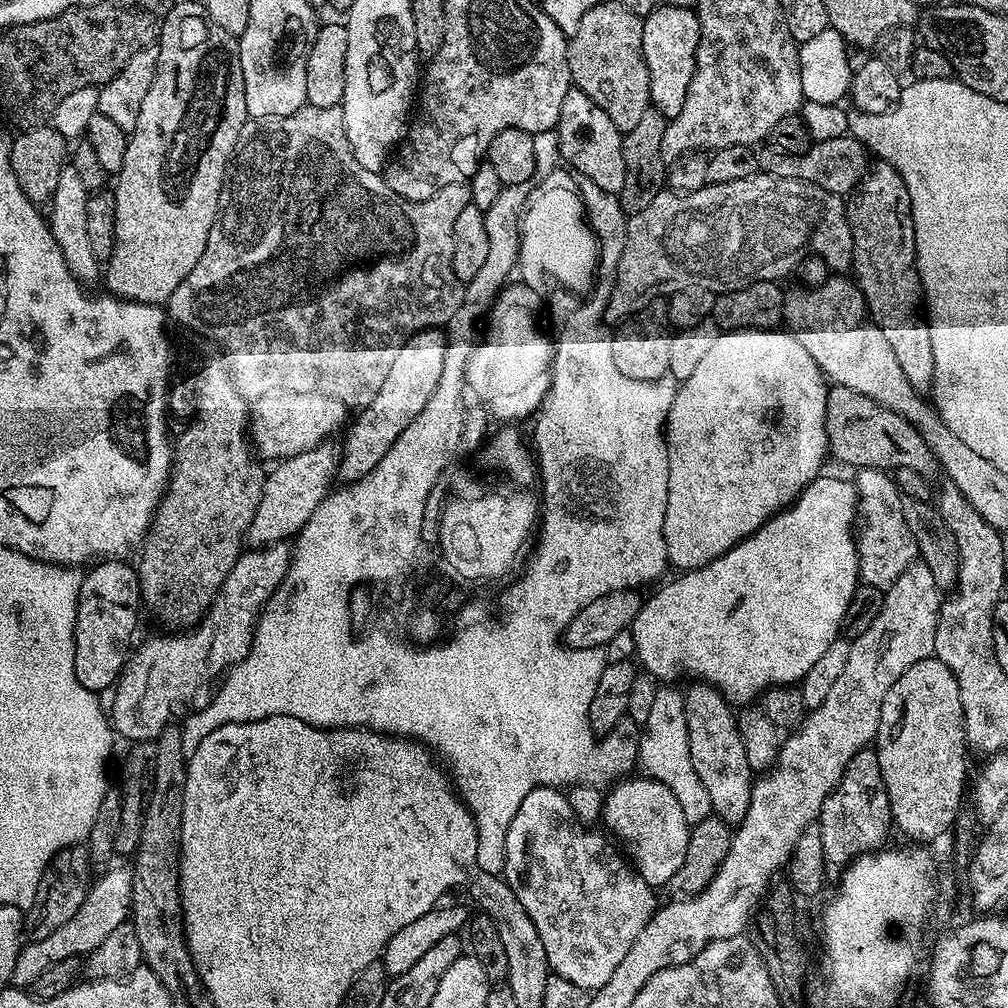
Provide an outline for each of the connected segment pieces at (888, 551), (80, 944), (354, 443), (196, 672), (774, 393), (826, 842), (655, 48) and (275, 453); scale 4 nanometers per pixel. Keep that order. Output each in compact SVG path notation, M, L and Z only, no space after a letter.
M861 468L855 473L856 553L860 567L859 583L886 590L917 559L916 539L902 518L902 493L895 479L882 468Z
M128 866L115 868L108 870L113 870L113 872L106 873L101 880L93 879L91 881L82 906L78 906L78 914L74 914L74 918L70 918L70 922L66 922L66 926L58 926L58 930L54 930L54 934L50 934L41 940L29 939L21 947L12 975L12 984L15 987L27 989L35 980L42 978L43 972L50 970L50 966L58 966L58 962L66 962L66 958L87 956L98 946L102 946L102 942L106 942L106 938L110 938L110 934L114 934L114 930L118 930L118 926L122 926L129 919L132 907L132 869Z
M434 328L415 332L402 346L402 350L398 350L390 371L382 381L382 390L374 394L374 402L359 409L357 416L360 417L356 421L353 419L343 433L344 448L342 444L338 476L345 485L354 484L373 472L378 462L386 458L386 450L394 446L398 434L402 434L402 430L406 430L406 426L410 426L410 422L414 422L414 418L426 410L426 402L434 398L438 382L442 382L442 368L449 363L448 355L450 352L446 347L445 333Z
M284 542L256 546L248 551L236 559L230 574L226 574L226 582L222 582L214 602L195 628L187 634L156 636L129 655L111 693L110 723L119 739L121 736L127 742L156 741L176 715L179 717L189 706L207 704L210 689L218 678L246 658L256 621L284 580L290 563L290 548Z
M733 328L721 331L714 338L712 349L701 359L694 374L686 378L677 387L672 405L668 408L668 419L664 421L664 441L668 447L670 462L670 490L666 494L666 522L664 537L668 547L668 562L681 573L706 566L714 558L726 554L726 550L740 544L747 536L754 533L772 516L777 516L800 497L802 490L821 475L824 456L829 455L828 435L826 434L826 398L829 385L825 375L815 364L814 358L806 352L798 338L788 330L769 330L767 328Z
M869 746L854 754L851 762L844 767L838 786L834 786L826 802L822 802L818 823L822 834L824 867L829 877L839 877L859 856L881 851L889 843L888 831L894 828L892 811L875 747Z
M661 3L651 12L643 17L642 26L642 54L646 62L646 70L650 74L650 98L651 107L657 108L665 120L670 121L676 117L678 110L682 110L682 102L686 102L686 90L690 90L690 78L696 73L696 51L700 41L700 19L692 8L682 6L670 6Z
M282 392L274 396L263 396L250 408L250 439L255 451L265 461L279 462L325 443L331 437L328 436L331 432L339 433L345 427L348 415L349 409L341 400L326 398L322 394Z

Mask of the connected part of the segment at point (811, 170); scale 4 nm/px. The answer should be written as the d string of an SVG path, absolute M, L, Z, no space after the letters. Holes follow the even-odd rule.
M851 134L836 138L826 138L813 143L810 150L801 156L791 156L772 150L760 152L758 156L759 171L767 172L770 176L786 178L787 180L804 180L807 184L818 186L822 190L830 190L837 194L851 193L860 183L864 173L870 167L869 149L865 148L861 140L855 140ZM769 152L769 153L768 153Z

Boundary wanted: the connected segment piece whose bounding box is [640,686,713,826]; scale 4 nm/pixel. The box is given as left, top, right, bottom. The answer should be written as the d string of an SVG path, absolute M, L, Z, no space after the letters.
M676 686L657 687L650 714L642 726L644 732L640 736L640 764L644 767L643 775L649 780L662 782L674 798L678 798L678 806L682 806L682 814L686 814L686 822L691 826L702 822L713 815L710 802L710 790L702 786L702 778L694 771L694 761L690 759L690 738L686 734L686 702L684 692Z

